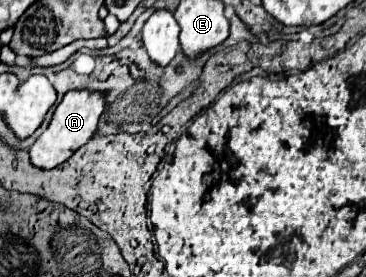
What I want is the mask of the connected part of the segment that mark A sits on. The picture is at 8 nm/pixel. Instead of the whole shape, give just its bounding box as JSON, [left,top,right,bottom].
[28,89,106,169]

